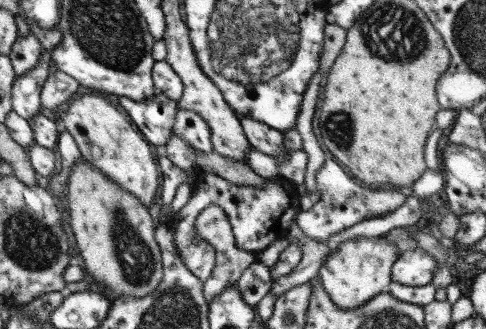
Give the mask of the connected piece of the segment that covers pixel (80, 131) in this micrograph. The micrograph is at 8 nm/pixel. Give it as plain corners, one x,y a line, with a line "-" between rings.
90,91
74,99
62,118
64,128
74,139
82,160
96,168
107,180
130,193
143,208
152,206
160,187
156,161
141,134
134,130
126,112
114,106
102,93

